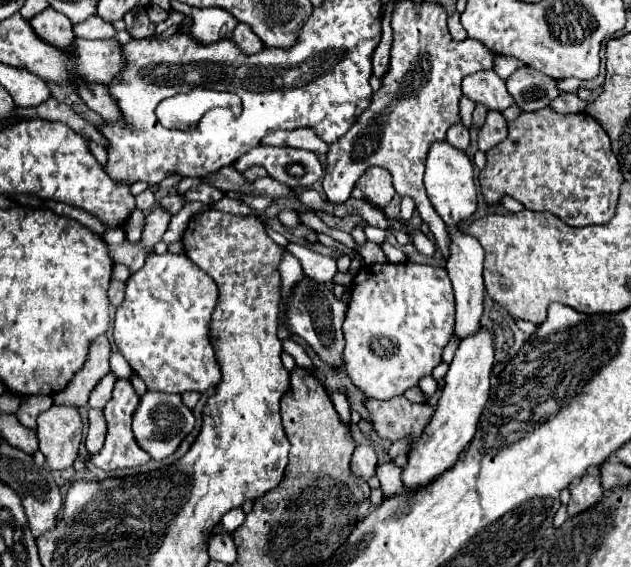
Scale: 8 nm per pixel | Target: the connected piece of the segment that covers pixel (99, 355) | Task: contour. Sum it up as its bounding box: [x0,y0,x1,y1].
[53,336,110,408]

